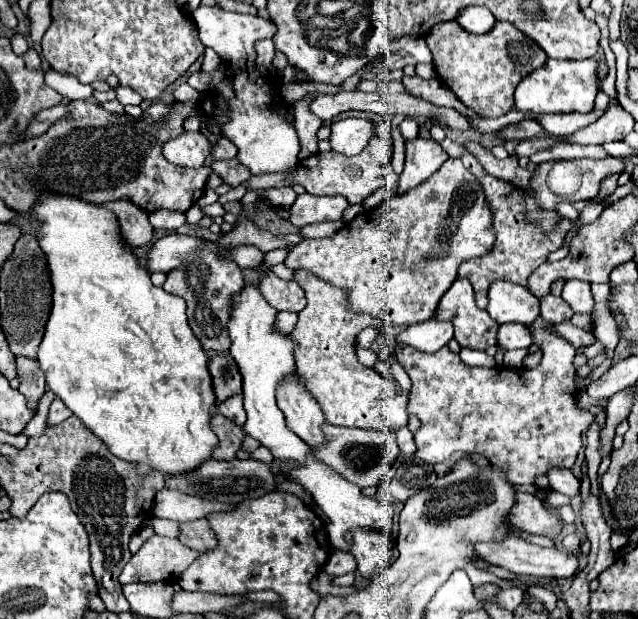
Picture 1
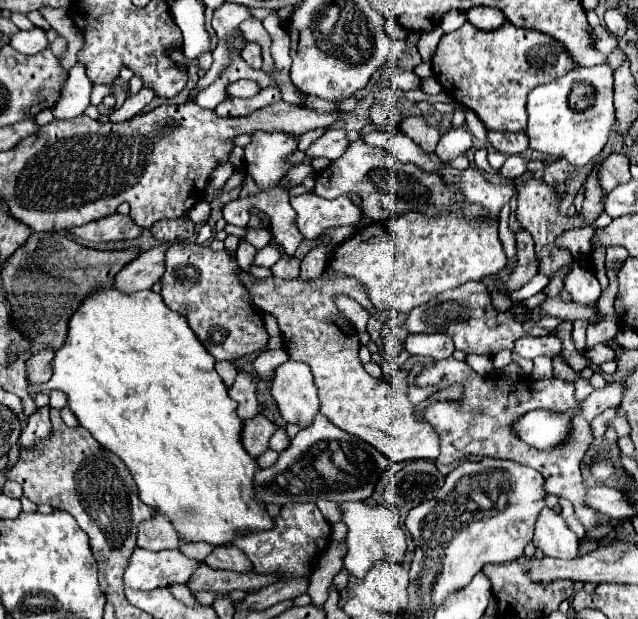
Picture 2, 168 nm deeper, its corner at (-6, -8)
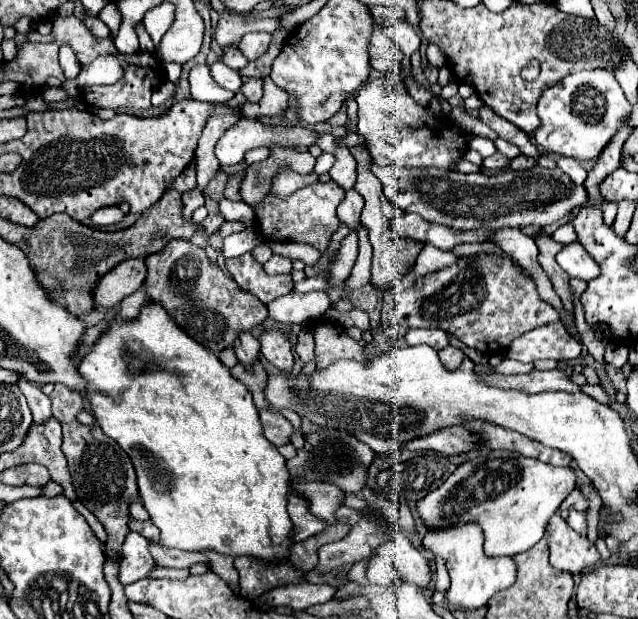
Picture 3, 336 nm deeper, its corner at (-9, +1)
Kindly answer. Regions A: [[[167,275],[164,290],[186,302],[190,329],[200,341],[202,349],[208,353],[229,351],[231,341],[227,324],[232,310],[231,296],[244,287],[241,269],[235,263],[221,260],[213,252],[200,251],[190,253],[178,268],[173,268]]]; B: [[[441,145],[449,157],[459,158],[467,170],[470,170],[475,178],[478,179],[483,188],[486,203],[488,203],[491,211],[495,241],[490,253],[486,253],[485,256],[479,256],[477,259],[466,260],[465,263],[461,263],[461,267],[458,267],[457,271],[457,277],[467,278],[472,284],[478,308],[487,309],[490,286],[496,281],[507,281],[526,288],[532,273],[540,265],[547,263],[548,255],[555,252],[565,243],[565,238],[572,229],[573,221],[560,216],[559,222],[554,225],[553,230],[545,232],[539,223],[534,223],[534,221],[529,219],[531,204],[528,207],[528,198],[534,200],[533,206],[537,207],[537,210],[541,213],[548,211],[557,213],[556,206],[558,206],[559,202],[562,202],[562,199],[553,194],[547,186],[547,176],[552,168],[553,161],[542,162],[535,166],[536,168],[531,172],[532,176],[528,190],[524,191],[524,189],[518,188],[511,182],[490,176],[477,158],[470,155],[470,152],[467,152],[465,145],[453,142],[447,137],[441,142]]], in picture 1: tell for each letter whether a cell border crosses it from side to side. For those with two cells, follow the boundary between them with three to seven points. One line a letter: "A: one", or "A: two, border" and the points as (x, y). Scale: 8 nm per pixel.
A: one
B: one

